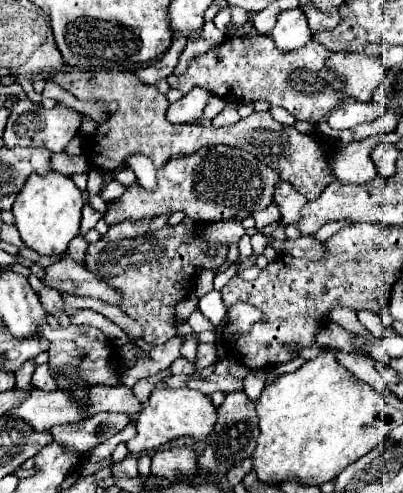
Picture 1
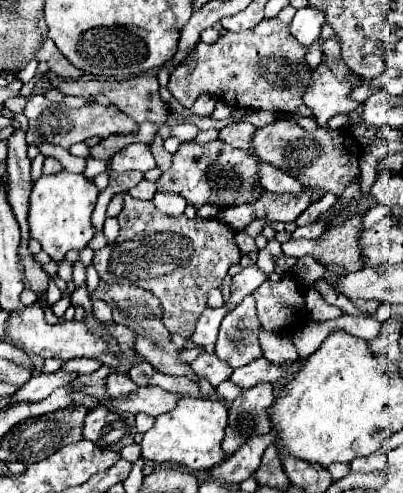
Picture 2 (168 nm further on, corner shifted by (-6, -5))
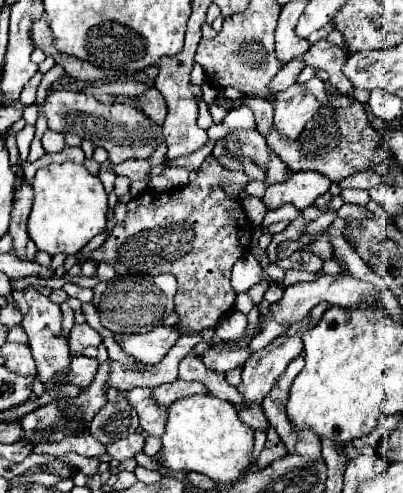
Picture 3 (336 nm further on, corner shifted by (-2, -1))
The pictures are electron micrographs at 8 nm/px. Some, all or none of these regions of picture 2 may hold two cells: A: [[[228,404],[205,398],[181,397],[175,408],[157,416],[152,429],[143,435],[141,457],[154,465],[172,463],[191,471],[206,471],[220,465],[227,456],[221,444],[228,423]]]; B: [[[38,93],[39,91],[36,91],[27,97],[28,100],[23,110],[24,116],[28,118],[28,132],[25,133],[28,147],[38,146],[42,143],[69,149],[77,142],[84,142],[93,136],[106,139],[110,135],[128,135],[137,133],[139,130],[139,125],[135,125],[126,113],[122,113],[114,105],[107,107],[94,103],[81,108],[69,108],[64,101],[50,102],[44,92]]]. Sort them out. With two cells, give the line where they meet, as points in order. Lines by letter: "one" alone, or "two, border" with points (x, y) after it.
A: one
B: one

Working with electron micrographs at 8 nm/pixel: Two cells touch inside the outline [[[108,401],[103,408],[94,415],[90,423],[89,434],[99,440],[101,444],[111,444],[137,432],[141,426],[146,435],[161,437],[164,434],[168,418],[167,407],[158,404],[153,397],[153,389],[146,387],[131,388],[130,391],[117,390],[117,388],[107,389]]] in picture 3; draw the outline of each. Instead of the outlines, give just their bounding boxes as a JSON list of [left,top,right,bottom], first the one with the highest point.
[[128,387,168,437],[87,388,139,445]]

